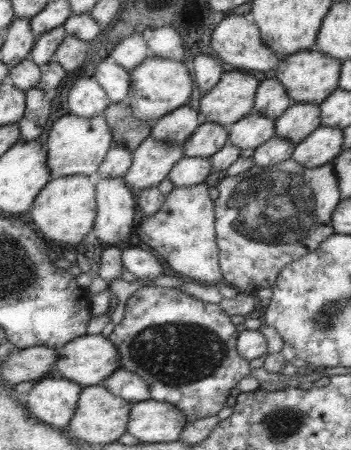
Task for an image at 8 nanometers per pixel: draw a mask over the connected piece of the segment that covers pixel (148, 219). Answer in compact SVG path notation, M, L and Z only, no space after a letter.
M201 182L191 188L173 188L166 195L162 207L152 215L144 215L141 222L135 226L135 239L149 244L157 256L165 264L169 273L185 280L196 280L199 284L220 286L224 283L224 276L220 267L220 250L216 243L216 214L214 200L209 197L209 186Z

